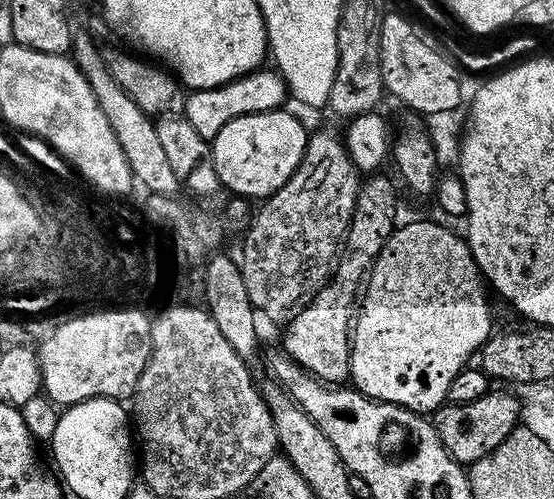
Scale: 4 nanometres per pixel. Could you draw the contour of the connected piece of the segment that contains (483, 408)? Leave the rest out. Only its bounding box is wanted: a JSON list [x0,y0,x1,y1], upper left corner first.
[432,389,522,465]

